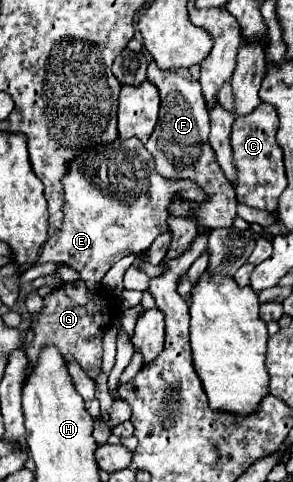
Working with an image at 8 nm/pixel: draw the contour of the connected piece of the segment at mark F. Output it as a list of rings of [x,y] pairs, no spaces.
[[[156,63],[148,65],[148,81],[158,87],[162,107],[160,107],[160,119],[154,127],[152,137],[146,143],[146,149],[152,153],[156,161],[156,171],[172,181],[178,179],[190,179],[194,181],[204,193],[206,201],[184,201],[184,203],[170,203],[168,213],[172,217],[192,217],[196,225],[204,231],[212,231],[218,227],[232,227],[232,221],[236,217],[236,193],[232,191],[232,183],[226,179],[224,171],[220,171],[220,165],[216,163],[216,155],[208,143],[210,133],[210,121],[208,121],[208,109],[206,101],[200,91],[200,83],[194,79],[186,79],[182,71],[160,71]]]

